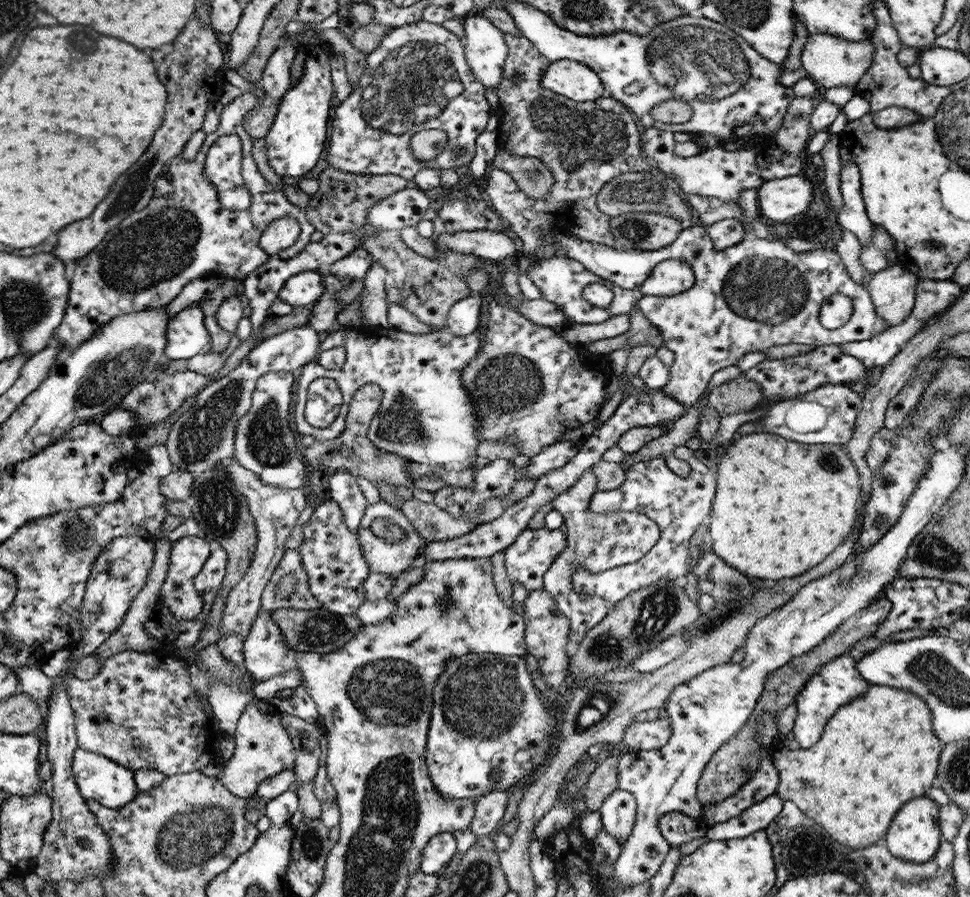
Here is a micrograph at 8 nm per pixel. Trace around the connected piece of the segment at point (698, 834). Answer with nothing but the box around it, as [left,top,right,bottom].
[659,812,708,846]

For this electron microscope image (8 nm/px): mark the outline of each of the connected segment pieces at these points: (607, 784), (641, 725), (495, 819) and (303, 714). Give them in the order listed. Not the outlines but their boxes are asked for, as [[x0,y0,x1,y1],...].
[[584,756,619,811],[623,711,673,751],[470,791,509,836],[266,684,319,724]]

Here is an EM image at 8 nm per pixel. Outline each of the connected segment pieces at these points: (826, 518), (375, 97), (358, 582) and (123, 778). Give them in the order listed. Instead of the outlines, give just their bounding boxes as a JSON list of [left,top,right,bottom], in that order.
[[710,431,860,582],[326,21,493,183],[297,501,371,615],[72,747,140,809]]

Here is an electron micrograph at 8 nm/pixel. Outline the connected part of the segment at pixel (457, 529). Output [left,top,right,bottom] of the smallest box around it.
[399,477,535,542]

